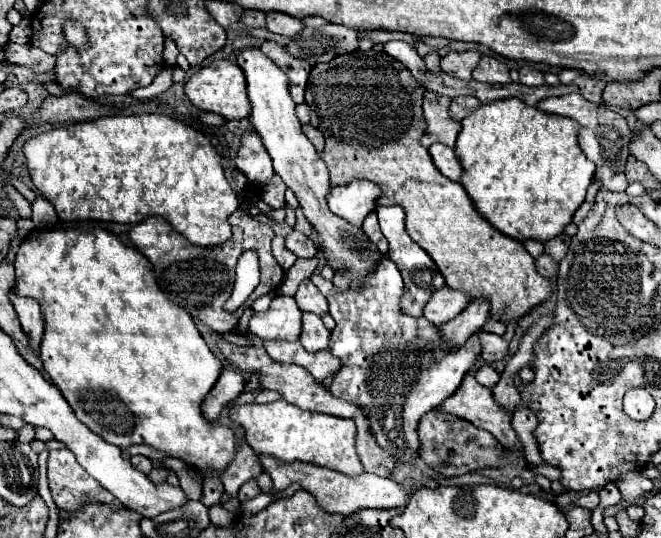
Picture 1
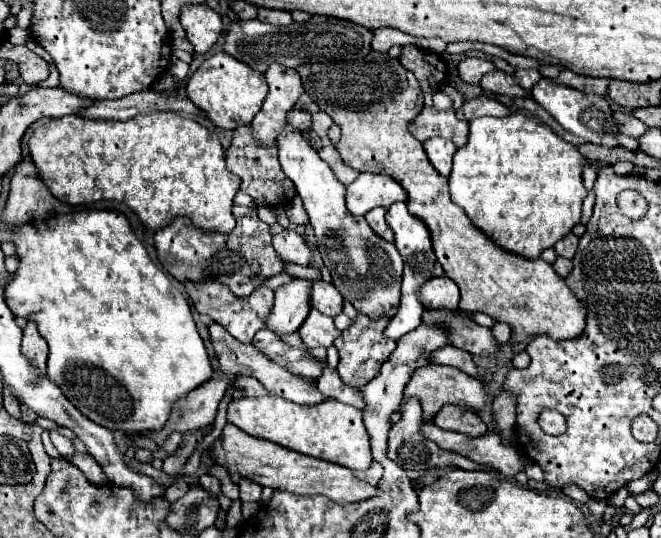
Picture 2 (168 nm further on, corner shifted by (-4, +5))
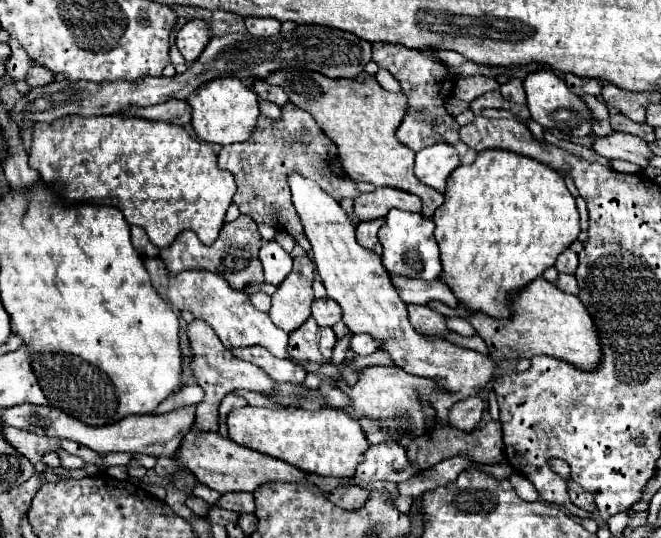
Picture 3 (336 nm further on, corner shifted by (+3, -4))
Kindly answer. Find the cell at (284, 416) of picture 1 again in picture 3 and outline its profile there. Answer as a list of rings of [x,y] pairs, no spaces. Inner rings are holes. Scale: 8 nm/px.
[[[246,405],[228,413],[228,433],[232,441],[248,449],[282,459],[306,473],[324,477],[354,477],[356,465],[362,461],[362,453],[368,449],[366,435],[358,421],[352,419],[344,409],[332,407],[318,411],[290,407],[280,411]]]

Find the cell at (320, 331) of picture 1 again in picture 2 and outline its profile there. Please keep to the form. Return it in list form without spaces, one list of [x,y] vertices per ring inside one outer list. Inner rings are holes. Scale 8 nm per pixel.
[[[311,308],[309,316],[305,318],[305,322],[299,328],[299,334],[307,348],[317,348],[317,346],[329,348],[341,332],[335,328],[333,318],[323,316],[319,310]]]

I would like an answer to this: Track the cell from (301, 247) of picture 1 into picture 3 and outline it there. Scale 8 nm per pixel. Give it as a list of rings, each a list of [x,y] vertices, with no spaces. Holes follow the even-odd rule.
[[[276,241],[262,243],[260,261],[264,267],[264,279],[272,285],[280,285],[292,271],[292,257]]]

